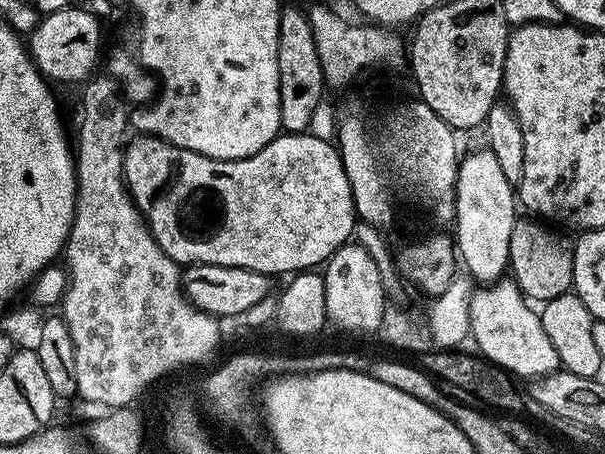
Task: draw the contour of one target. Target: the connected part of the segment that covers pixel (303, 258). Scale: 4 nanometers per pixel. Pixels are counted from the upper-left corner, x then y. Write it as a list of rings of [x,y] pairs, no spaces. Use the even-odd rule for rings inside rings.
[[[309,132],[301,134],[280,133],[261,152],[257,152],[248,158],[237,160],[217,160],[209,156],[201,156],[197,152],[189,152],[185,148],[177,148],[173,143],[164,138],[158,138],[152,134],[139,134],[128,141],[123,152],[123,177],[127,179],[127,190],[139,211],[144,216],[151,235],[157,240],[157,244],[168,254],[174,262],[180,264],[213,264],[214,266],[236,266],[237,268],[249,268],[253,272],[261,272],[268,276],[275,274],[294,275],[296,272],[311,272],[322,267],[327,259],[333,257],[336,252],[352,237],[357,223],[355,201],[349,184],[349,176],[343,167],[343,157],[331,142],[321,140]]]

